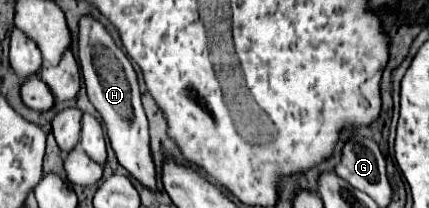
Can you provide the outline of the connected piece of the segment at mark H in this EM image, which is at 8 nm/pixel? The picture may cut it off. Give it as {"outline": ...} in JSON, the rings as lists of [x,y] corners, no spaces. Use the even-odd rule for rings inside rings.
{"outline":[[[90,16],[80,20],[78,46],[80,46],[78,56],[80,56],[80,66],[82,66],[82,76],[88,90],[88,98],[102,118],[102,126],[108,134],[110,146],[116,152],[118,162],[144,188],[148,188],[150,192],[156,192],[156,166],[150,152],[148,120],[140,102],[140,90],[138,90],[138,80],[136,80],[132,62],[114,44],[108,30]]]}

